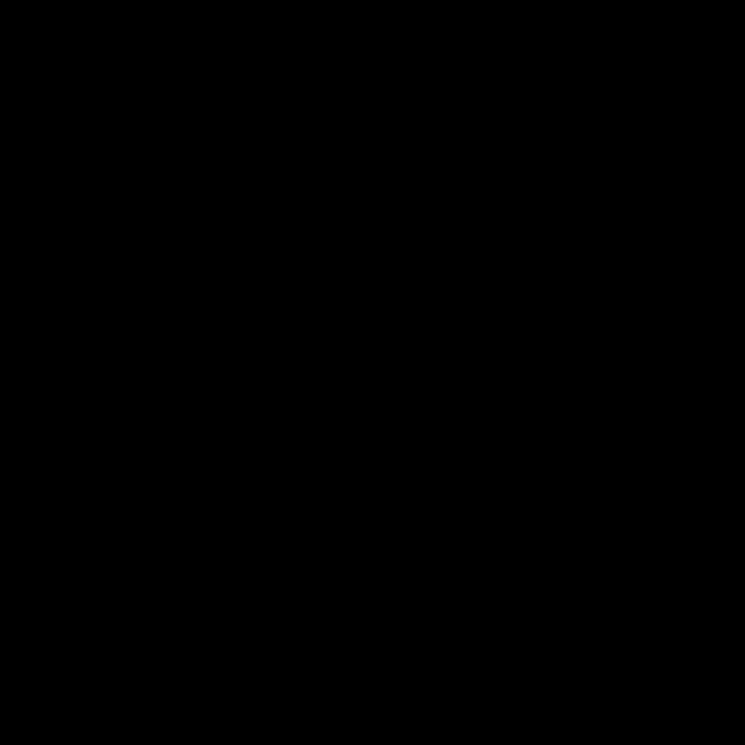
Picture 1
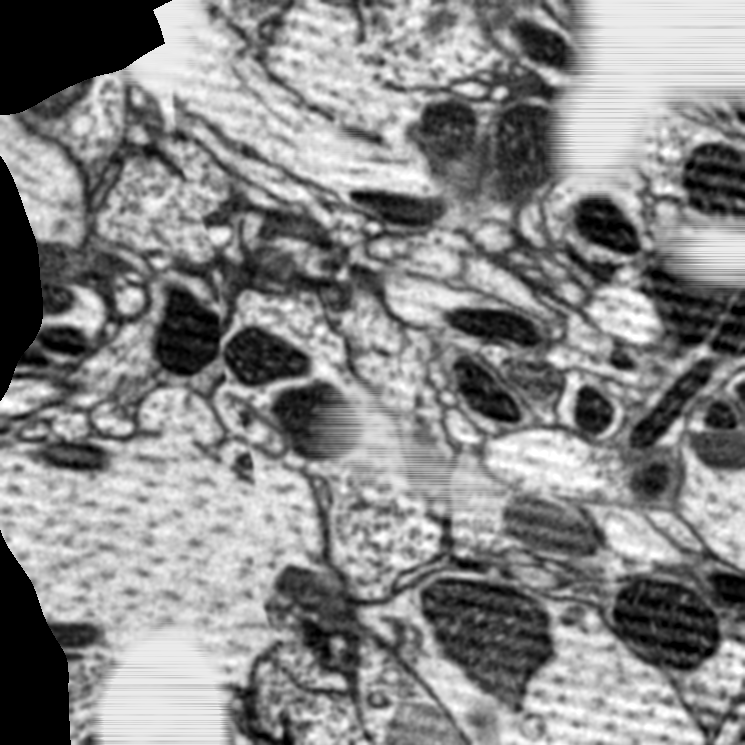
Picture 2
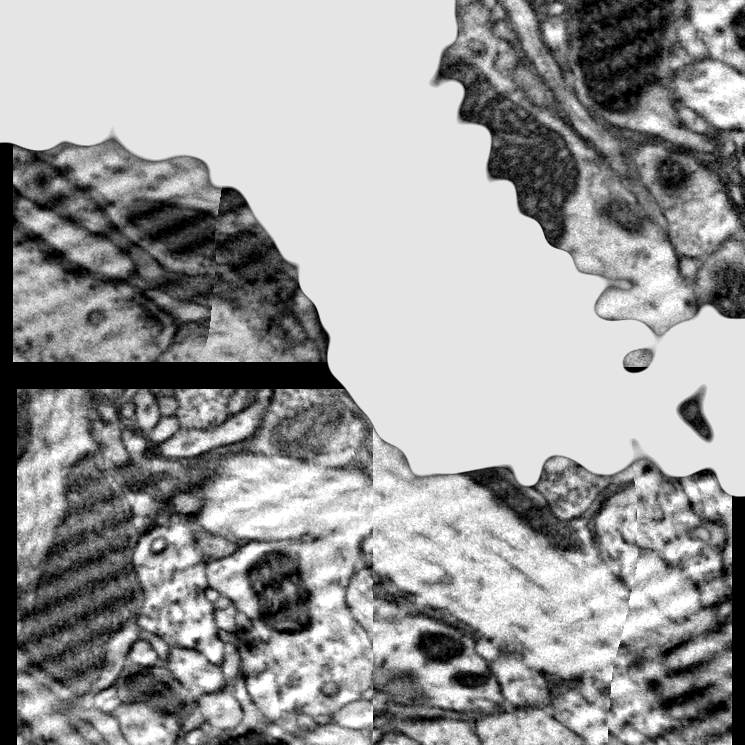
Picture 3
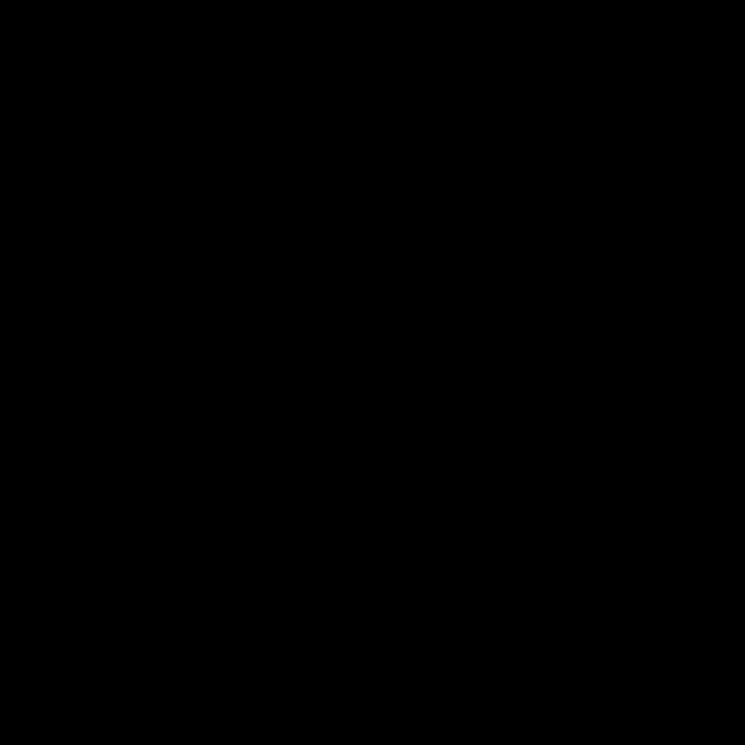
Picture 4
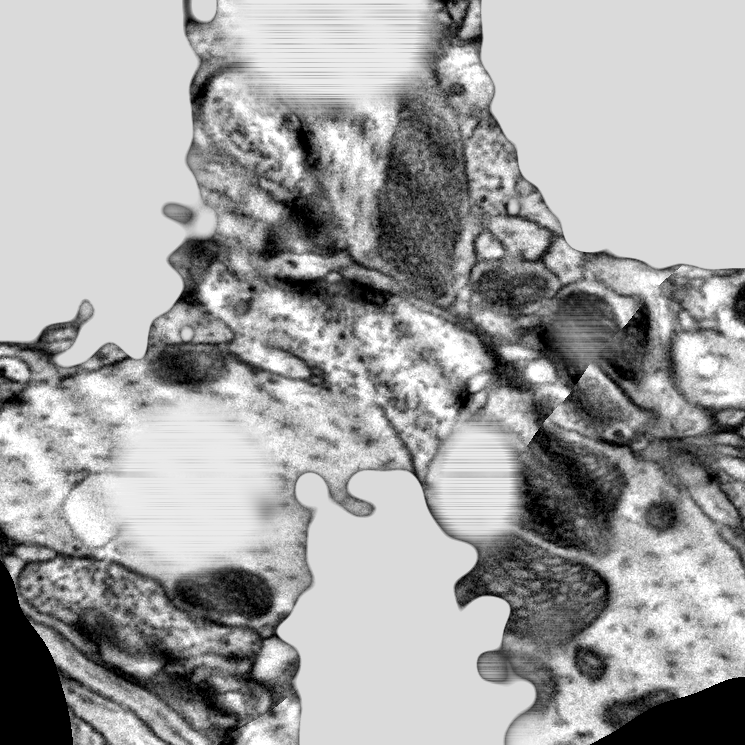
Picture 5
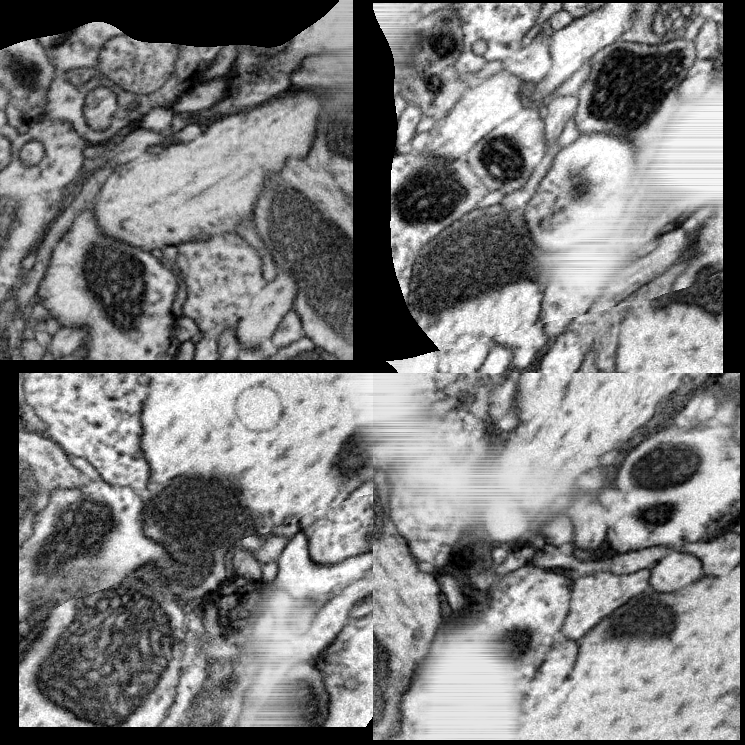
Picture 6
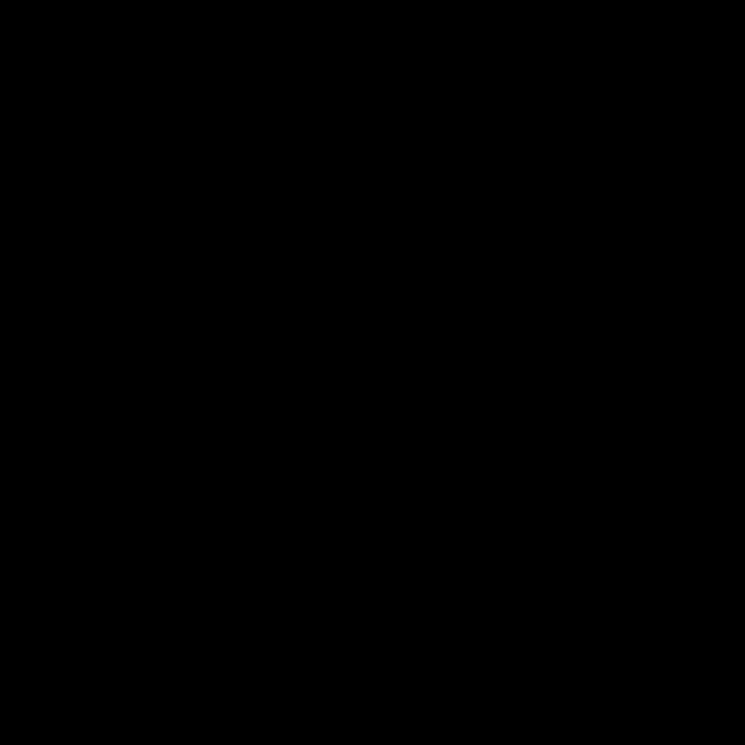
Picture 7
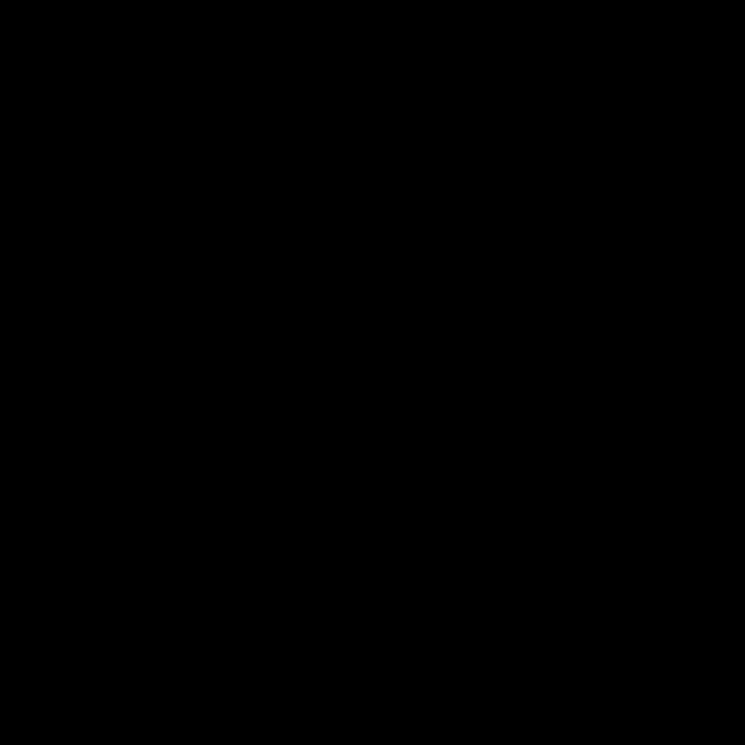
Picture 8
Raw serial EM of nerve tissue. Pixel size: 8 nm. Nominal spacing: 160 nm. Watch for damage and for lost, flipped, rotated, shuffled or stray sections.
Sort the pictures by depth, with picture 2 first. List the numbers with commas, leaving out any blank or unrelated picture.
2, 6, 5, 3

